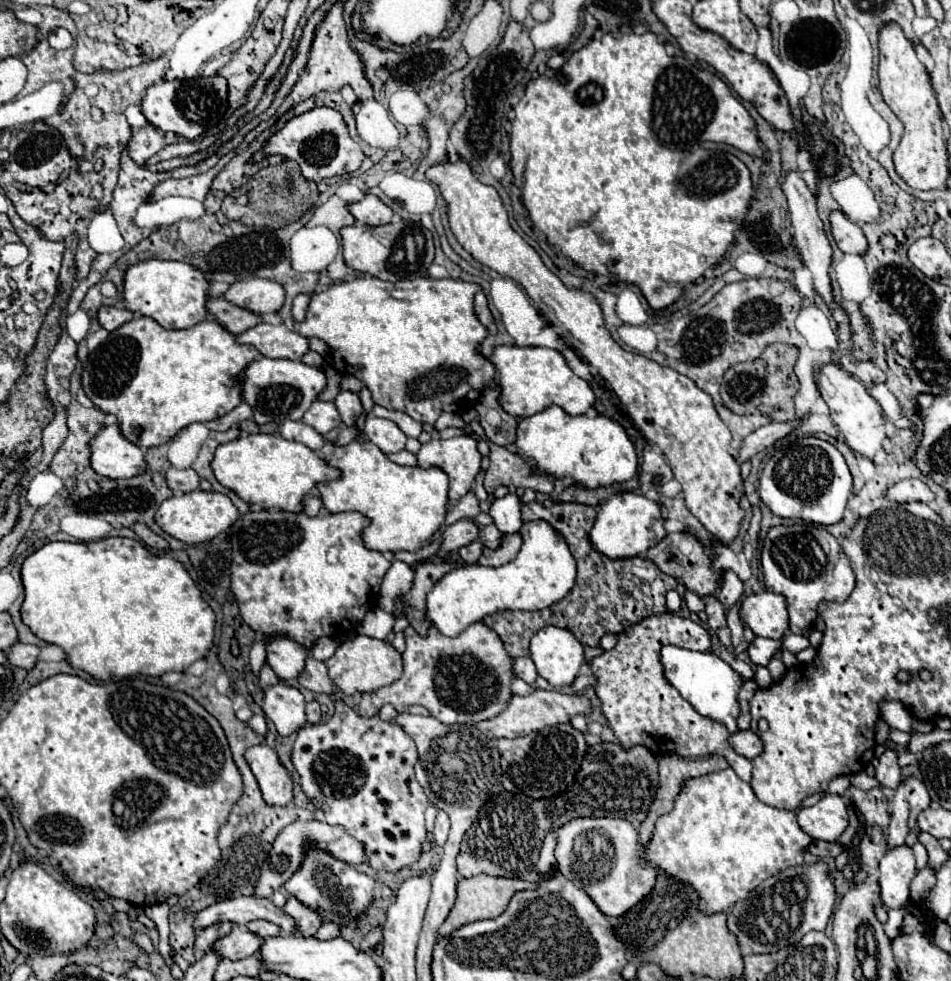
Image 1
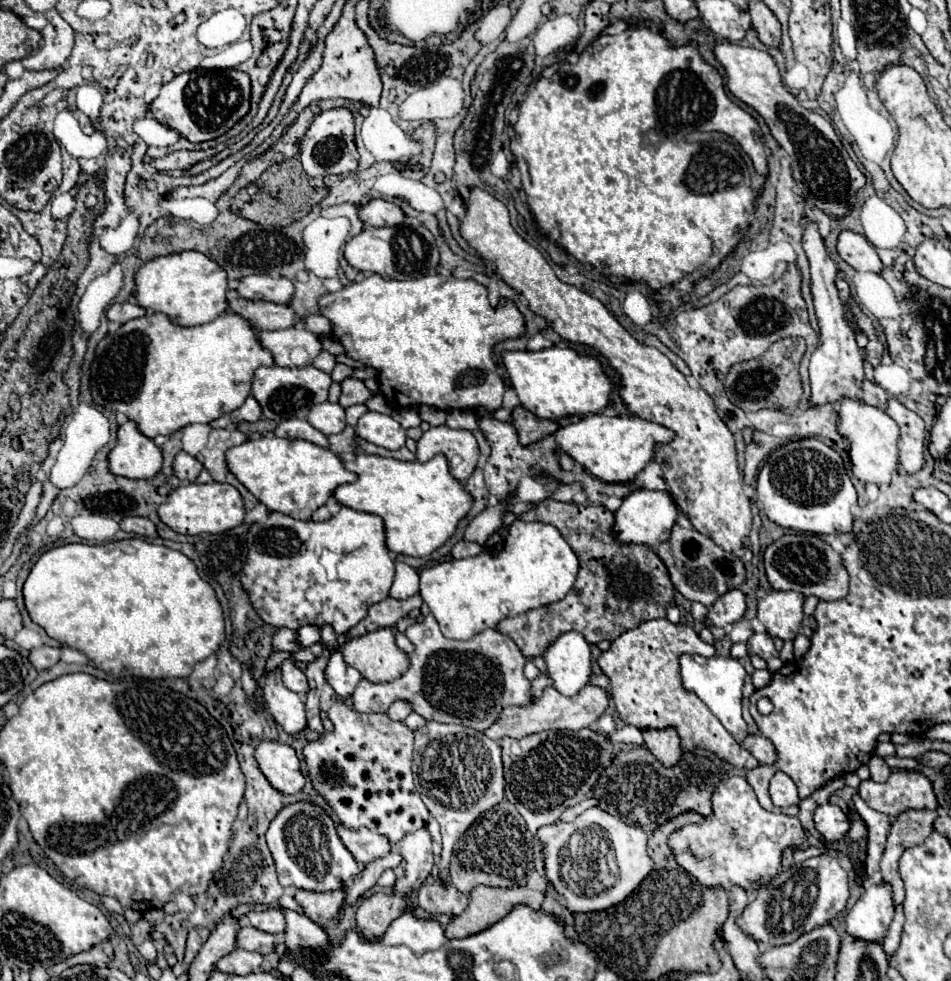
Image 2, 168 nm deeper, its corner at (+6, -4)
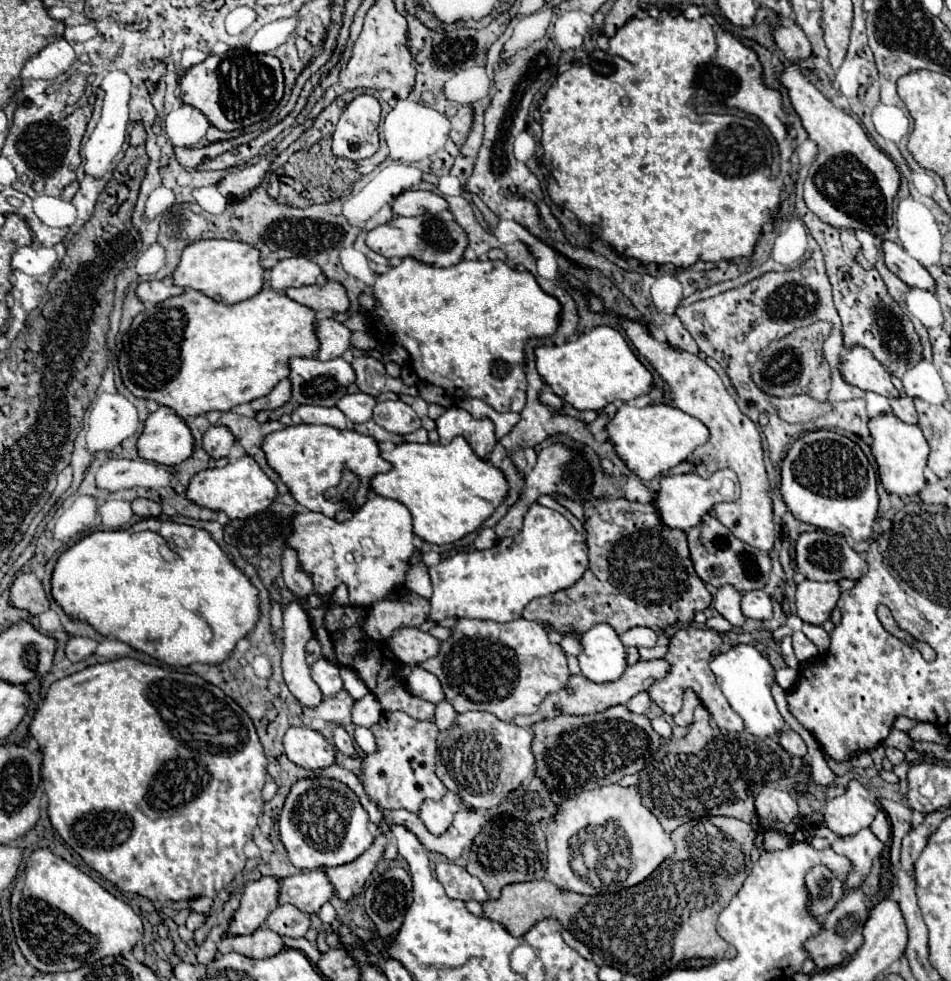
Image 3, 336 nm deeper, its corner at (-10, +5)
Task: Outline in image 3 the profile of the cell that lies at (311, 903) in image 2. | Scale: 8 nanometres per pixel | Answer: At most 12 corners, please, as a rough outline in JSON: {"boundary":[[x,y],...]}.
{"boundary":[[386,837],[356,861],[328,869],[334,893],[350,901],[382,859]]}

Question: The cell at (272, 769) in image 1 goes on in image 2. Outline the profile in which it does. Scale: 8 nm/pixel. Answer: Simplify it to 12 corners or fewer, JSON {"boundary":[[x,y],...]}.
{"boundary":[[262,740],[256,760],[280,792],[304,788],[300,758],[292,746]]}

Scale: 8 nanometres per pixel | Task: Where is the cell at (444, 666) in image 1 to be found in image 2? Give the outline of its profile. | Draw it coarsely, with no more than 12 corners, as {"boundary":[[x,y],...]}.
{"boundary":[[408,626],[408,672],[352,694],[358,712],[412,702],[426,720],[484,732],[534,704],[510,636],[452,640]]}

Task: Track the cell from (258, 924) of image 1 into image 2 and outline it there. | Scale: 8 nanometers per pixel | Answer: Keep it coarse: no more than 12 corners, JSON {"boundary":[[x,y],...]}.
{"boundary":[[282,906],[254,912],[248,920],[264,932],[284,932]]}

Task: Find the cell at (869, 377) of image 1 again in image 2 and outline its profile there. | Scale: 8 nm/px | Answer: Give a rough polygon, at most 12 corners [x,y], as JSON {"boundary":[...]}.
{"boundary":[[864,380],[862,400],[886,410],[888,396],[878,384]]}

